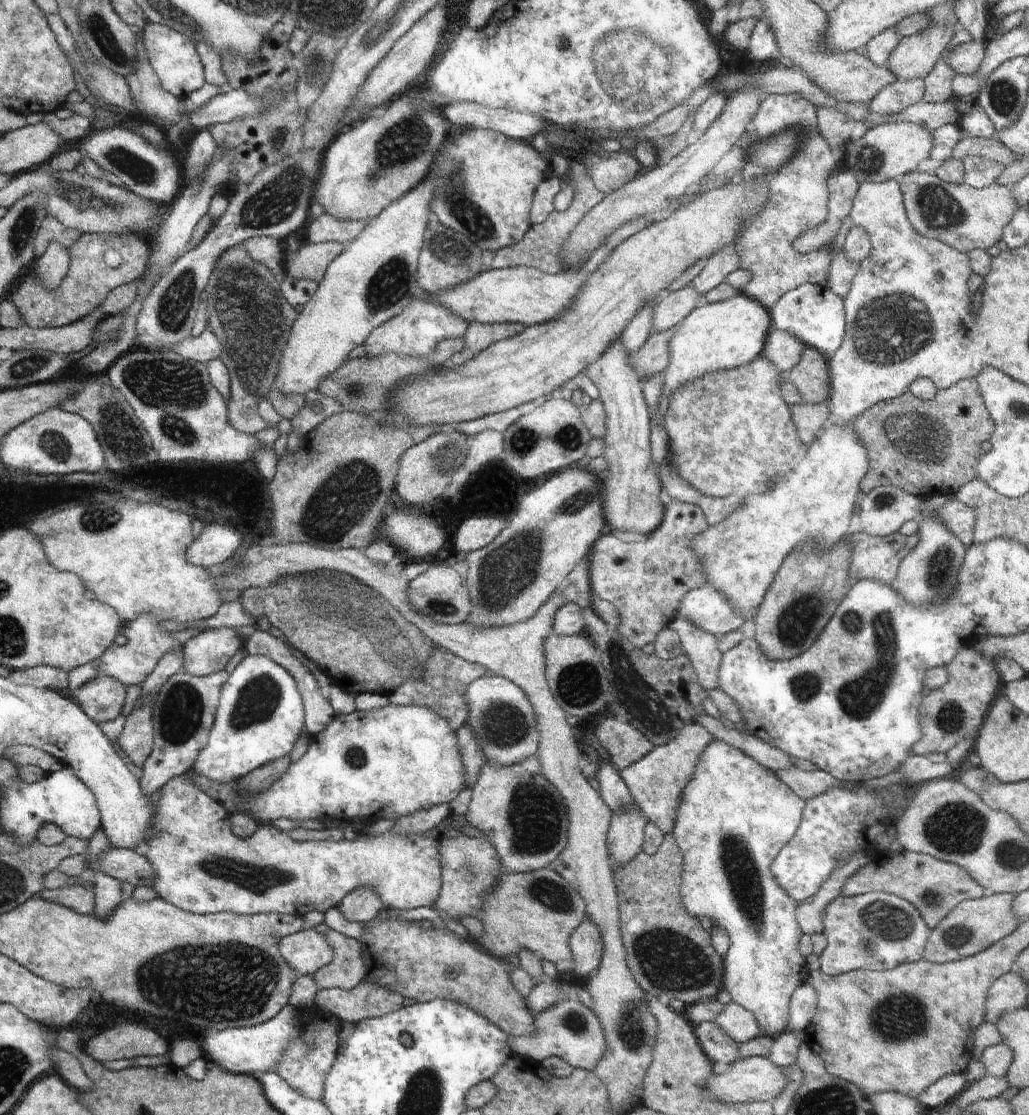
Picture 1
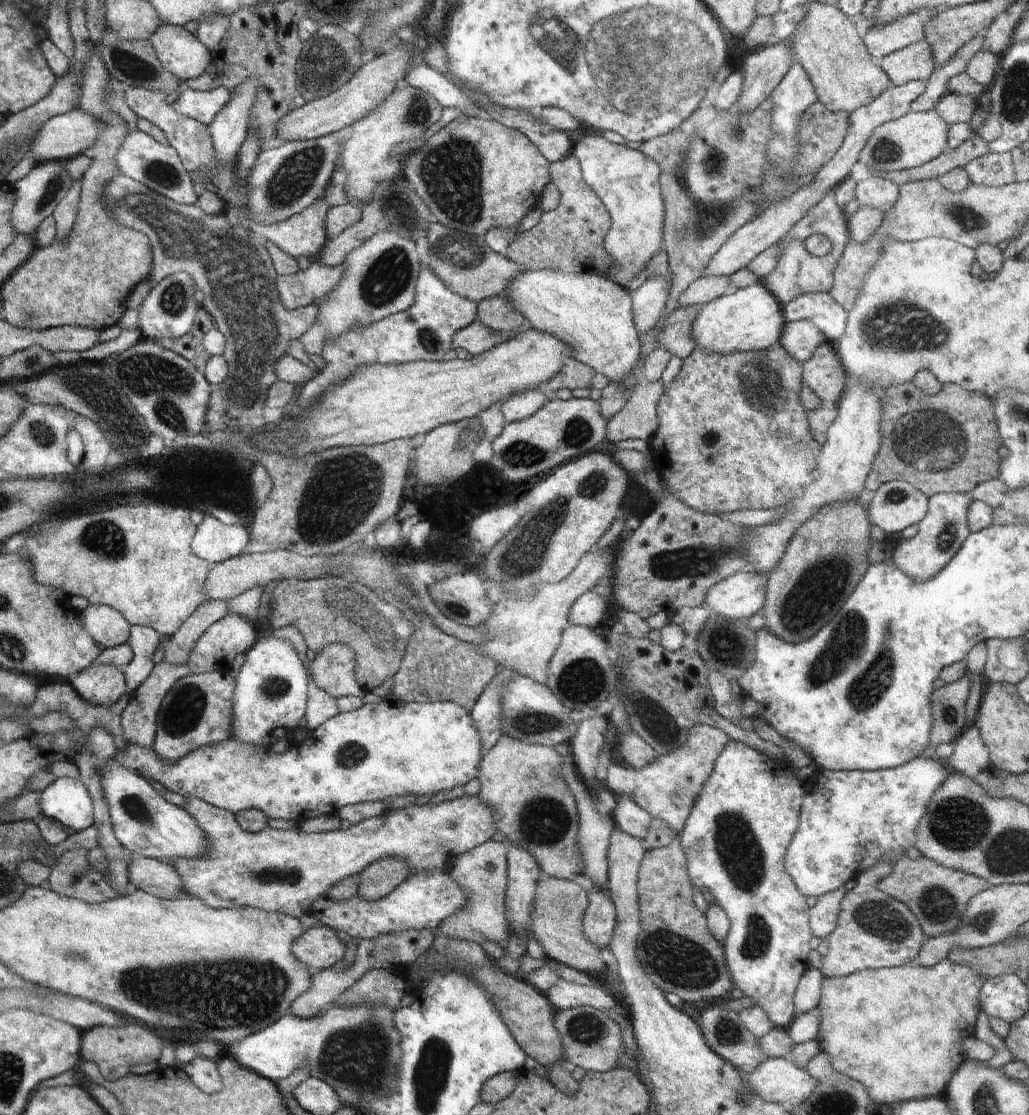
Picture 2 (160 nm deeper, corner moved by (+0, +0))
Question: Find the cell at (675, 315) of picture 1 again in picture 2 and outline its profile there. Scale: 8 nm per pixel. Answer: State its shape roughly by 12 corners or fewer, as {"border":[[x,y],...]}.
{"border":[[730,276],[694,280],[678,296],[678,309],[704,305],[736,290]]}

